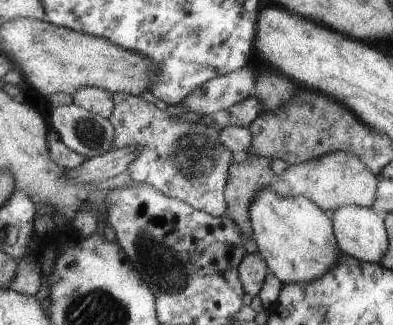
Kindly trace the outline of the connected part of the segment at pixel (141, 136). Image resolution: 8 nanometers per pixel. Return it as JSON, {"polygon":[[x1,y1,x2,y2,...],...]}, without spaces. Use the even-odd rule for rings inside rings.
{"polygon":[[113,93,115,112,109,117,114,127,114,148,138,147,136,159,128,165,131,181,134,183,148,183,154,189,160,189,160,193,184,201,192,205,194,209,211,214,214,217,222,217,227,210,226,189,232,158,231,149,220,143,220,131,216,127,208,127,200,121,182,121,172,117,175,110,162,104,154,104,125,93]]}

